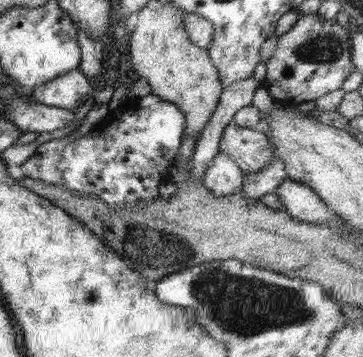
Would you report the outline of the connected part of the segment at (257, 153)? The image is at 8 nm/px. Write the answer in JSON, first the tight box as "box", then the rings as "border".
{"box":[219,121,274,175],"border":[[[234,121],[225,127],[219,147],[248,175],[259,171],[274,156],[274,145],[265,133],[241,127]]]}

